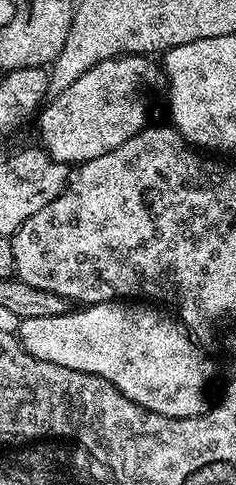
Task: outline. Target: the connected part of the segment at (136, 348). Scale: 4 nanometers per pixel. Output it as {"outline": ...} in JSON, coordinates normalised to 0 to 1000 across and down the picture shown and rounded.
{"outline":[[[487,619],[364,627],[271,652],[165,652],[153,660],[102,656],[81,662],[68,687],[93,715],[136,734],[271,759],[322,759],[322,767],[424,775],[458,784],[458,792],[508,800],[542,825],[678,858],[809,862],[873,852],[881,843],[873,819],[907,788],[907,755],[886,734],[805,699],[809,682],[750,654],[716,656],[669,639],[597,639],[585,627]]]}

